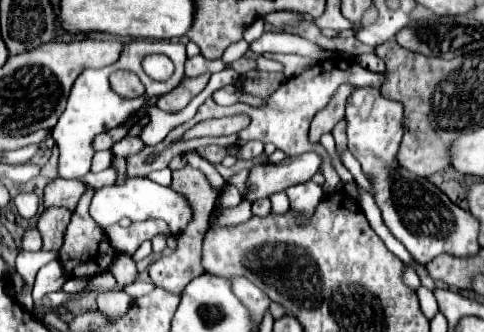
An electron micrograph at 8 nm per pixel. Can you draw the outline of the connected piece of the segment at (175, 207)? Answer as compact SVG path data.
M135 178L135 180L127 180L125 186L111 186L111 188L97 190L91 201L89 212L103 230L111 224L117 224L123 216L127 216L133 222L161 218L169 224L171 234L181 234L187 228L187 222L191 220L191 206L187 206L187 198L183 198L183 194L171 188L151 182L149 178Z

